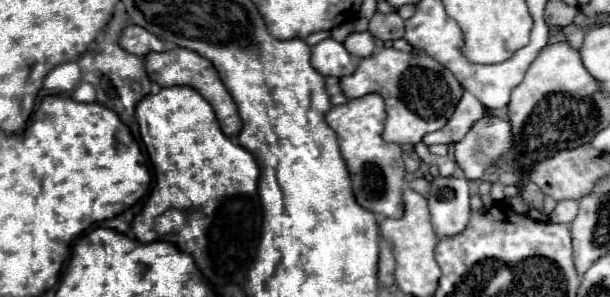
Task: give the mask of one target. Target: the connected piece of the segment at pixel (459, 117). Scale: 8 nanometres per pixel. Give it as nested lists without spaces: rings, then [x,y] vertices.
[[[464,91],[464,95],[462,95],[454,115],[450,117],[450,121],[442,129],[438,129],[434,133],[428,133],[422,141],[426,145],[458,143],[470,131],[470,127],[484,115],[486,115],[486,107],[476,97],[472,97],[472,93]]]

